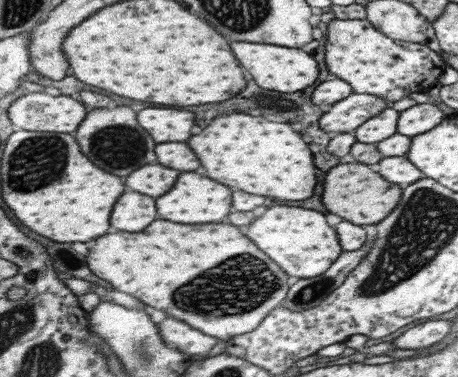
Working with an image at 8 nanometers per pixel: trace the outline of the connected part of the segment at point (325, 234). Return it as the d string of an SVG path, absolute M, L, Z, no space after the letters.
M274 206L264 216L254 220L246 228L248 236L268 252L294 280L322 276L345 251L336 236L336 230L328 224L326 214L308 208Z

